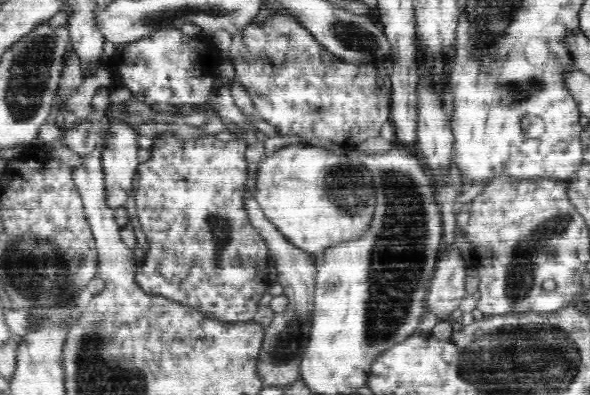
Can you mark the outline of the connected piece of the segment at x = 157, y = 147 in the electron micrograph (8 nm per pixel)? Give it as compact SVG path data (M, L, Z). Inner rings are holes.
M159 131L158 135L155 137L149 137L149 155L145 155L145 159L141 159L141 163L139 163L137 167L137 179L139 180L138 188L136 190L136 204L137 204L137 219L139 219L139 223L141 224L141 229L143 233L145 233L145 243L149 243L149 247L145 247L145 255L141 255L141 263L136 262L136 283L139 288L145 290L146 294L149 294L150 297L163 297L171 302L177 302L180 305L183 305L190 309L198 310L198 313L205 314L206 318L217 320L218 322L251 322L253 321L253 317L255 317L255 313L259 307L259 301L261 301L261 297L268 291L271 283L268 283L269 279L272 277L272 271L270 269L269 257L268 257L268 244L260 235L260 232L255 230L255 227L251 220L248 219L247 211L245 210L245 204L243 195L246 194L246 181L248 177L247 171L247 162L245 158L247 145L245 141L237 140L230 135L226 134L210 134L209 131L193 131L193 135L181 135L181 139L179 137L173 135L173 133L165 133L165 131Z

